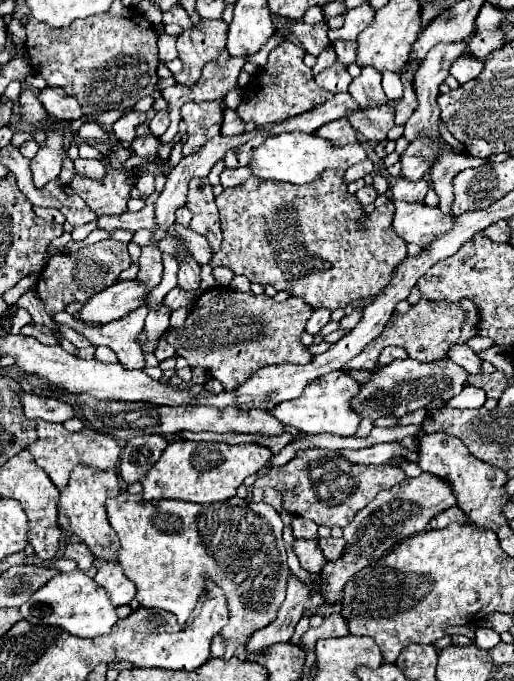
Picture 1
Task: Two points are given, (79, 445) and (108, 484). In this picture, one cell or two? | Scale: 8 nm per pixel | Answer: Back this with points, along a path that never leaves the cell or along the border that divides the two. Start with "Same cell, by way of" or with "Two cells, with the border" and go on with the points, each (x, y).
Two cells, with the border (60, 491), (64, 490), (64, 488), (68, 485), (70, 474), (76, 466), (88, 465), (92, 468), (97, 469), (118, 468)

